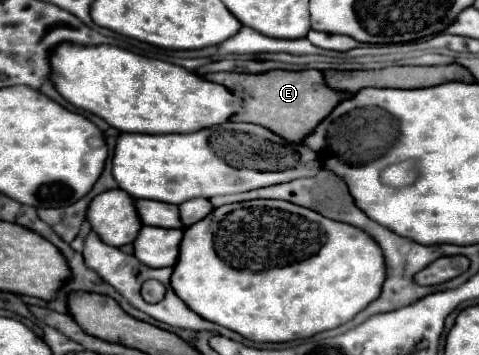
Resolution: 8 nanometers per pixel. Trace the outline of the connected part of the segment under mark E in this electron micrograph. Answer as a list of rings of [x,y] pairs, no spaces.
[[[271,70],[263,74],[239,74],[239,72],[217,72],[205,76],[211,82],[223,84],[231,92],[243,96],[243,108],[231,120],[235,122],[255,122],[271,132],[283,136],[289,142],[303,142],[317,124],[331,114],[331,110],[345,98],[351,98],[351,92],[339,92],[325,84],[325,76],[319,70],[303,72],[285,72]]]

